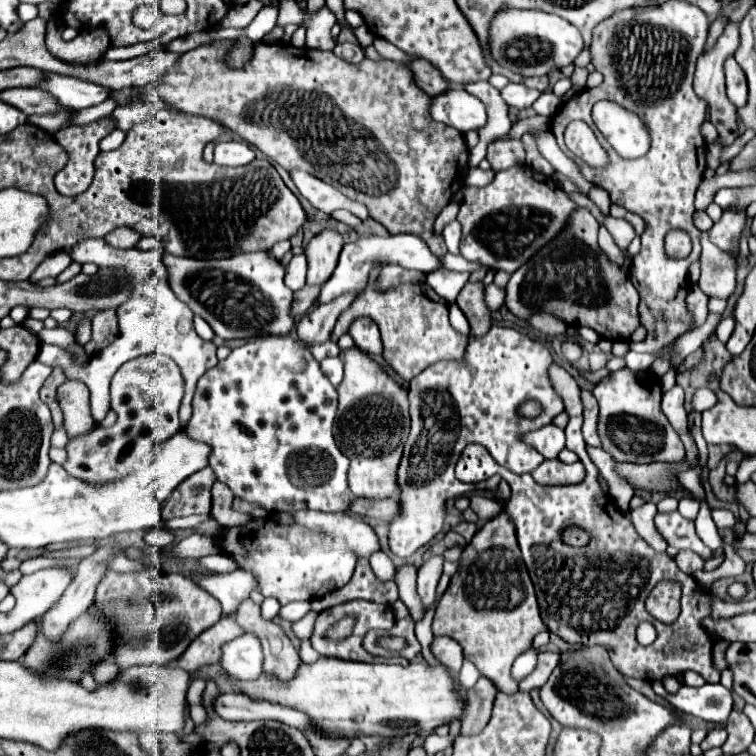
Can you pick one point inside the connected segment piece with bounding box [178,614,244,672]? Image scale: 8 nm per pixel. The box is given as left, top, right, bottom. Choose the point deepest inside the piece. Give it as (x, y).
(206, 649)

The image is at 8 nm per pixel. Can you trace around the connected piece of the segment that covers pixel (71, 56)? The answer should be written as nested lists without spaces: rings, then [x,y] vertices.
[[[50,20],[46,28],[46,46],[48,50],[58,56],[60,60],[70,60],[70,62],[96,62],[102,58],[104,48],[108,48],[110,36],[106,29],[99,27],[95,29],[85,29],[79,40],[62,40],[62,24],[58,20]]]

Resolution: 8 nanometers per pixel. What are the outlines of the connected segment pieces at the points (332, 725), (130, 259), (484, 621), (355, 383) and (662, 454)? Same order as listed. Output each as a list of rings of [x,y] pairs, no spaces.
[[[320,658],[316,664],[300,664],[298,676],[290,684],[280,684],[278,680],[262,674],[260,680],[250,684],[234,680],[234,684],[252,698],[264,698],[270,702],[280,702],[286,706],[294,706],[306,712],[316,724],[322,724],[334,736],[376,736],[376,738],[400,738],[406,734],[416,734],[420,730],[432,732],[442,724],[450,724],[452,720],[460,720],[466,706],[464,686],[444,664],[430,666],[426,662],[410,662],[408,666],[394,666],[394,664],[358,664],[358,662],[344,662],[344,660],[330,660]]]
[[[92,238],[92,240],[84,240],[84,242],[76,244],[74,248],[70,248],[68,254],[78,264],[92,262],[98,268],[124,270],[130,278],[140,280],[142,288],[132,290],[132,296],[128,298],[128,302],[120,304],[116,310],[118,322],[120,322],[120,336],[108,348],[90,356],[90,360],[86,364],[78,364],[74,360],[74,354],[68,348],[52,346],[52,344],[42,344],[36,360],[40,360],[42,364],[48,364],[52,368],[60,368],[68,380],[82,380],[90,390],[92,416],[94,416],[96,424],[100,424],[110,410],[108,386],[110,386],[114,372],[120,368],[120,364],[124,364],[126,360],[138,358],[138,356],[162,352],[180,366],[180,372],[184,378],[184,398],[180,404],[180,424],[184,426],[190,420],[190,412],[192,412],[190,402],[192,402],[192,396],[196,390],[196,382],[208,368],[214,368],[214,364],[218,364],[218,358],[216,358],[216,346],[212,342],[202,340],[196,334],[196,330],[192,326],[194,314],[190,312],[190,308],[186,308],[186,304],[182,304],[174,296],[174,292],[170,292],[166,268],[162,264],[162,246],[156,246],[154,250],[148,250],[148,252],[142,252],[138,248],[118,252],[116,248],[110,248],[104,240]]]
[[[504,512],[486,522],[464,548],[460,568],[452,576],[444,596],[438,600],[432,630],[438,636],[458,640],[464,648],[464,656],[496,686],[498,692],[518,692],[518,682],[510,672],[512,664],[532,646],[534,636],[548,628],[540,618],[534,586],[520,556],[514,526],[506,520]]]
[[[358,348],[342,350],[340,358],[344,362],[344,380],[338,386],[340,404],[334,422],[334,438],[342,454],[350,460],[348,484],[354,496],[368,498],[388,498],[398,494],[394,480],[394,468],[402,456],[404,430],[410,432],[408,398],[406,390],[398,386],[390,376],[364,352]]]
[[[630,368],[608,374],[600,380],[592,394],[600,406],[598,432],[602,448],[614,456],[616,462],[652,464],[652,462],[680,462],[684,458],[684,446],[672,424],[666,420],[660,402],[662,390],[656,378],[638,374]]]

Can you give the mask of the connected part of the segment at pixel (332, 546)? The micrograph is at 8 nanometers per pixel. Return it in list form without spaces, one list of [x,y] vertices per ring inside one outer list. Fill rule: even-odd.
[[[298,510],[290,524],[272,518],[252,518],[250,532],[244,526],[224,528],[208,518],[194,526],[196,534],[214,538],[216,546],[234,558],[240,570],[248,570],[256,578],[256,590],[264,598],[276,598],[280,604],[294,600],[314,600],[326,596],[350,582],[358,558],[370,558],[380,550],[376,532],[364,520],[350,512],[318,512]]]

